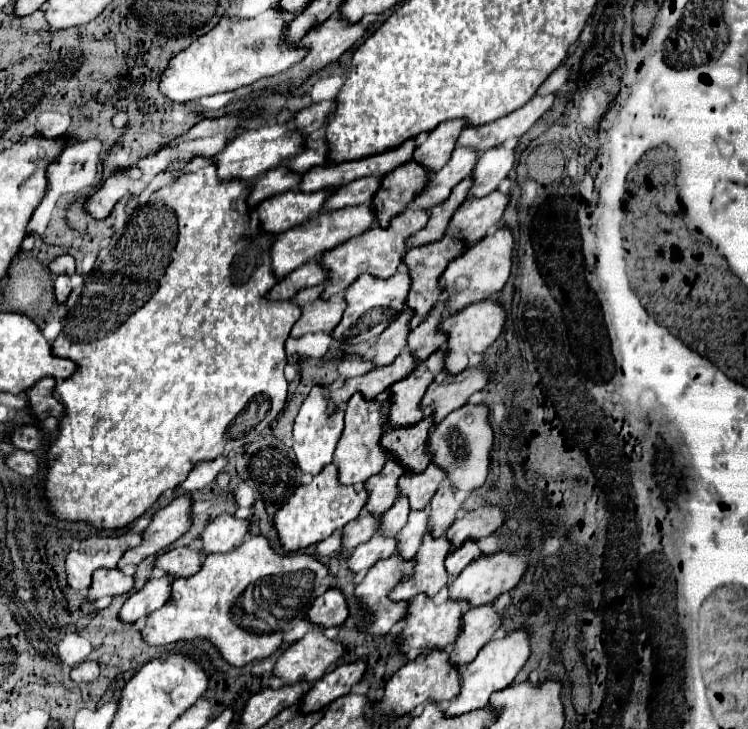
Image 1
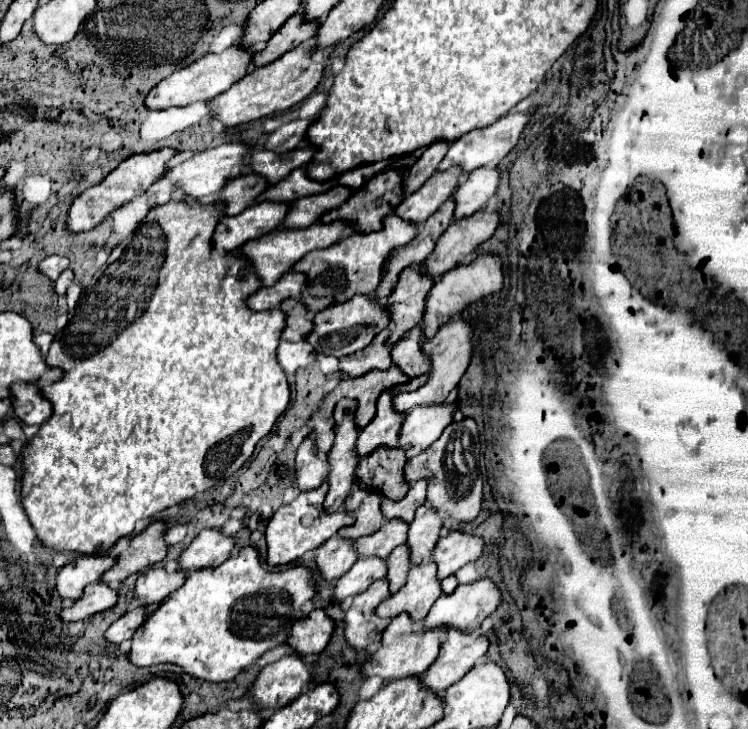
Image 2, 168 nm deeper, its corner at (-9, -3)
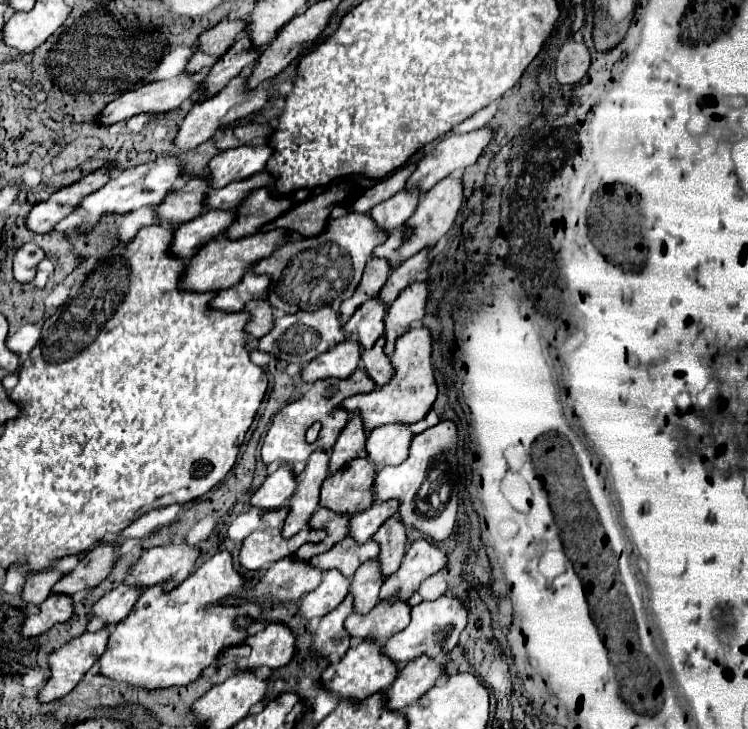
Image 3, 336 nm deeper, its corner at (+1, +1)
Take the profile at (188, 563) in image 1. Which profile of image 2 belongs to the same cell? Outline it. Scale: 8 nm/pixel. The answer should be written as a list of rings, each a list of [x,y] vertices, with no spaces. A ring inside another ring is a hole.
[[[164,568],[148,570],[136,580],[134,598],[144,598],[146,608],[156,608],[168,592],[174,592],[180,584],[184,584],[184,572],[166,572]]]

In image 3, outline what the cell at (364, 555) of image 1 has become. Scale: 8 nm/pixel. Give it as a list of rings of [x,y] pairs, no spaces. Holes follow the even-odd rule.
[[[330,570],[324,574],[322,584],[300,600],[300,614],[306,620],[322,618],[344,600],[348,590],[350,590],[350,578],[342,576],[342,572]]]

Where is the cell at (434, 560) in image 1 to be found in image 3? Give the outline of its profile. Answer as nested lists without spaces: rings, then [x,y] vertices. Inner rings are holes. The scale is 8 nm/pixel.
[[[400,598],[380,600],[368,614],[354,612],[346,620],[346,630],[354,642],[374,638],[384,644],[392,634],[404,630],[410,624],[410,604]]]

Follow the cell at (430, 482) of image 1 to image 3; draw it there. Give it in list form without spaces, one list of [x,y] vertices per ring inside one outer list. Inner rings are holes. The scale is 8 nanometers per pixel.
[[[386,500],[382,504],[374,502],[366,512],[358,512],[358,516],[352,516],[350,520],[350,536],[356,542],[368,542],[370,536],[392,516],[398,512],[398,500]]]

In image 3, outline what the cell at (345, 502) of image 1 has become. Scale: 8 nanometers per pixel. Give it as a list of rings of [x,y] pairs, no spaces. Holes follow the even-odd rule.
[[[282,506],[278,512],[266,512],[264,520],[270,524],[268,530],[256,528],[242,544],[240,564],[246,570],[260,570],[266,564],[274,564],[276,560],[294,554],[306,542],[320,542],[326,536],[326,530],[320,528],[304,528],[292,538],[282,536],[282,524],[286,520],[288,508]]]

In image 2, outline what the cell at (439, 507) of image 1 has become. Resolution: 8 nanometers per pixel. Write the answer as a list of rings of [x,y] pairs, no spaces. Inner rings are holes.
[[[426,504],[420,506],[414,514],[414,520],[408,524],[408,550],[410,550],[410,564],[428,562],[432,548],[438,540],[438,532],[442,528],[442,520],[432,508]]]

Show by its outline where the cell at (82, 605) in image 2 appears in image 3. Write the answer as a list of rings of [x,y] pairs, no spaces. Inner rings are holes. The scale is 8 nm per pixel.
[[[52,594],[50,600],[40,604],[38,614],[28,614],[22,626],[24,638],[40,636],[42,632],[50,630],[58,622],[66,622],[74,614],[74,600],[68,594]]]

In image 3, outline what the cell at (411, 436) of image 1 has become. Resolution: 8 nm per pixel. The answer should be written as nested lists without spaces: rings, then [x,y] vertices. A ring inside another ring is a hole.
[[[354,458],[346,468],[326,478],[320,492],[320,504],[334,512],[356,514],[374,504],[376,468],[366,458]]]

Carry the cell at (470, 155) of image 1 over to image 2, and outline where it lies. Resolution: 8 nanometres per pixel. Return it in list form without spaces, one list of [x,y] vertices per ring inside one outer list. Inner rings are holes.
[[[448,168],[444,172],[436,172],[432,178],[428,178],[414,194],[408,194],[396,208],[394,214],[402,220],[422,224],[440,208],[442,202],[450,198],[450,194],[456,190],[456,184],[460,180],[462,172],[460,168]]]

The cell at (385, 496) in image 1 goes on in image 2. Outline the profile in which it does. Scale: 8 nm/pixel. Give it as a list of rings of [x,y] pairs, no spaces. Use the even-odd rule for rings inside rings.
[[[354,488],[344,502],[344,512],[352,514],[356,522],[350,528],[340,530],[340,538],[356,540],[376,532],[376,528],[384,524],[384,518],[380,516],[380,496],[376,496],[376,492],[368,492],[368,488]]]

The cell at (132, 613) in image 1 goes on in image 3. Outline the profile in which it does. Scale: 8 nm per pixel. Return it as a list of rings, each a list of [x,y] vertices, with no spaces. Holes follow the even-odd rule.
[[[110,628],[98,632],[84,632],[82,636],[60,646],[50,656],[52,674],[38,694],[40,702],[52,702],[66,696],[82,676],[92,668],[92,664],[106,650],[106,640],[110,638]]]

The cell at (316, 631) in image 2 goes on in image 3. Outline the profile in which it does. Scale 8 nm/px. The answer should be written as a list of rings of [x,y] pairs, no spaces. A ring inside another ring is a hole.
[[[274,622],[268,624],[264,632],[258,632],[254,636],[250,636],[244,644],[226,648],[222,652],[222,656],[218,658],[218,666],[224,666],[228,662],[236,662],[240,670],[254,670],[260,666],[268,666],[268,668],[280,668],[286,666],[294,654],[298,650],[298,642],[296,642],[296,634],[290,626]],[[242,646],[248,646],[248,654],[244,654]]]

